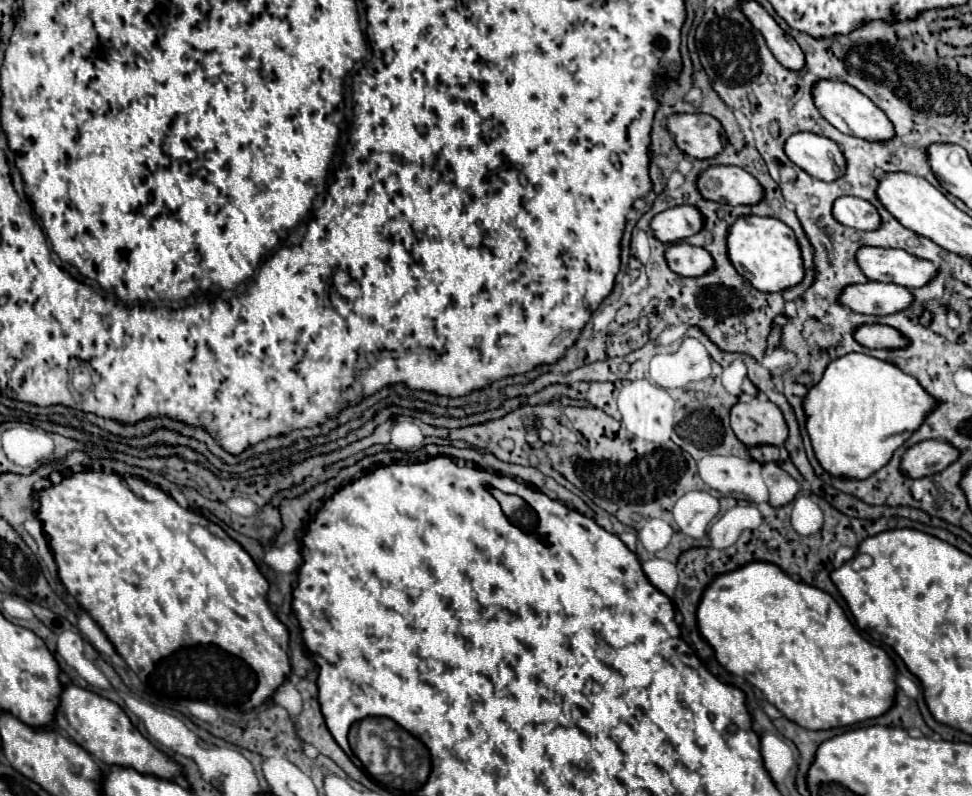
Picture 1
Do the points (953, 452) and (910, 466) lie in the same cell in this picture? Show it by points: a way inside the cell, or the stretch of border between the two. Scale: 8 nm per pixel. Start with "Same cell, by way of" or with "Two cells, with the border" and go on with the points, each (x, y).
Same cell, by way of (933, 450)

